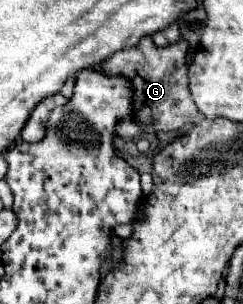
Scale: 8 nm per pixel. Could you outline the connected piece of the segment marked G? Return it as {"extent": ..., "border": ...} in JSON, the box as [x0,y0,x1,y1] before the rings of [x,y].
{"extent":[101,36,199,132],"border":[[[147,36],[139,42],[135,48],[121,50],[107,58],[101,66],[101,74],[105,76],[123,76],[131,82],[133,90],[133,120],[145,128],[153,126],[161,132],[179,130],[187,124],[193,124],[199,118],[199,112],[195,110],[195,102],[187,90],[187,50],[189,44],[181,38],[179,42],[159,48],[153,44],[153,40]]]}

